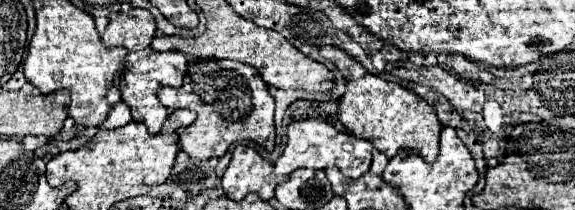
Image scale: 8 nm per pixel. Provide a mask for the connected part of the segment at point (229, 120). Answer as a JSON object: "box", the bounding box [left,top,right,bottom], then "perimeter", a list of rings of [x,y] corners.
{"box":[158,58,274,158],"perimeter":[[[192,58],[182,86],[160,88],[158,100],[166,108],[188,108],[198,114],[190,126],[178,128],[176,132],[182,150],[188,152],[190,158],[220,158],[238,142],[254,142],[268,152],[274,148],[274,98],[254,66],[234,60]]]}

